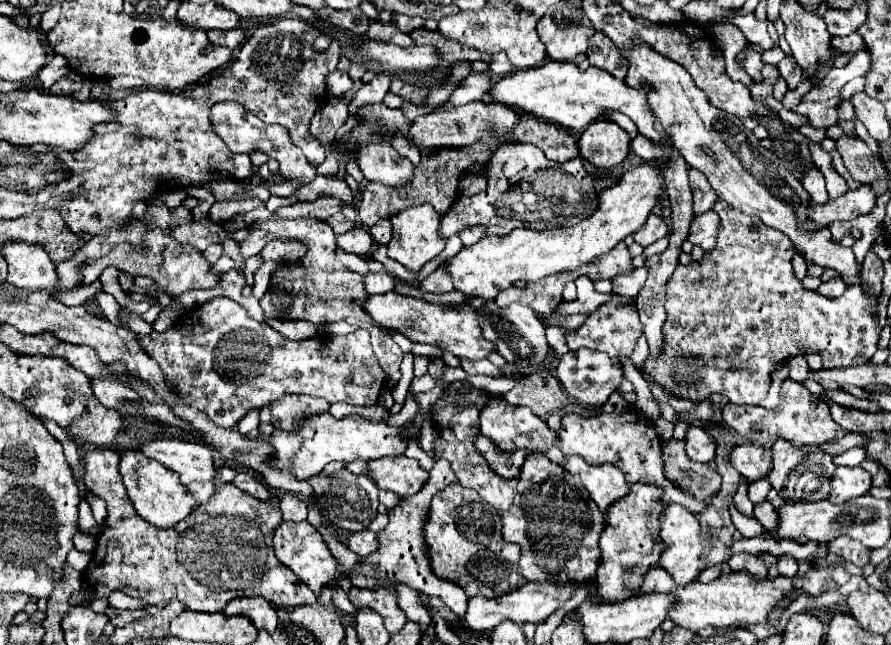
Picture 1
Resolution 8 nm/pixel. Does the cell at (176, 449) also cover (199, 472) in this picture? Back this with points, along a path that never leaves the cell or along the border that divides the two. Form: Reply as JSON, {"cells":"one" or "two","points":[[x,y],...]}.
{"cells":"one","points":[[196,472]]}

